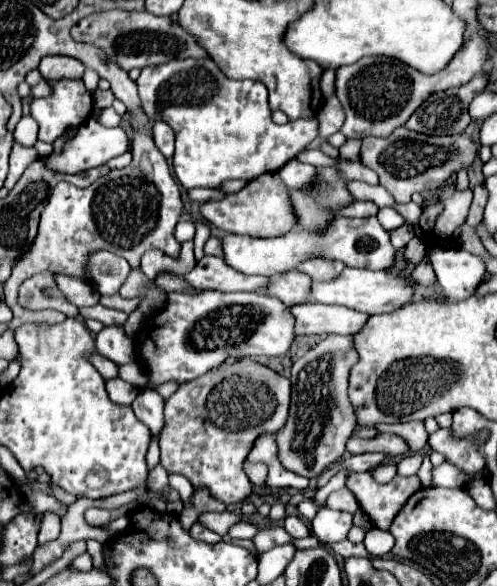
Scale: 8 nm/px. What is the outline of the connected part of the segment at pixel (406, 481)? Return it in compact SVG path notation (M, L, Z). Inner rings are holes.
M369 471L365 473L349 473L347 475L347 489L353 491L359 507L371 519L373 527L387 531L393 521L379 521L379 517L393 519L407 499L421 489L417 477L395 477L393 481L379 485Z

